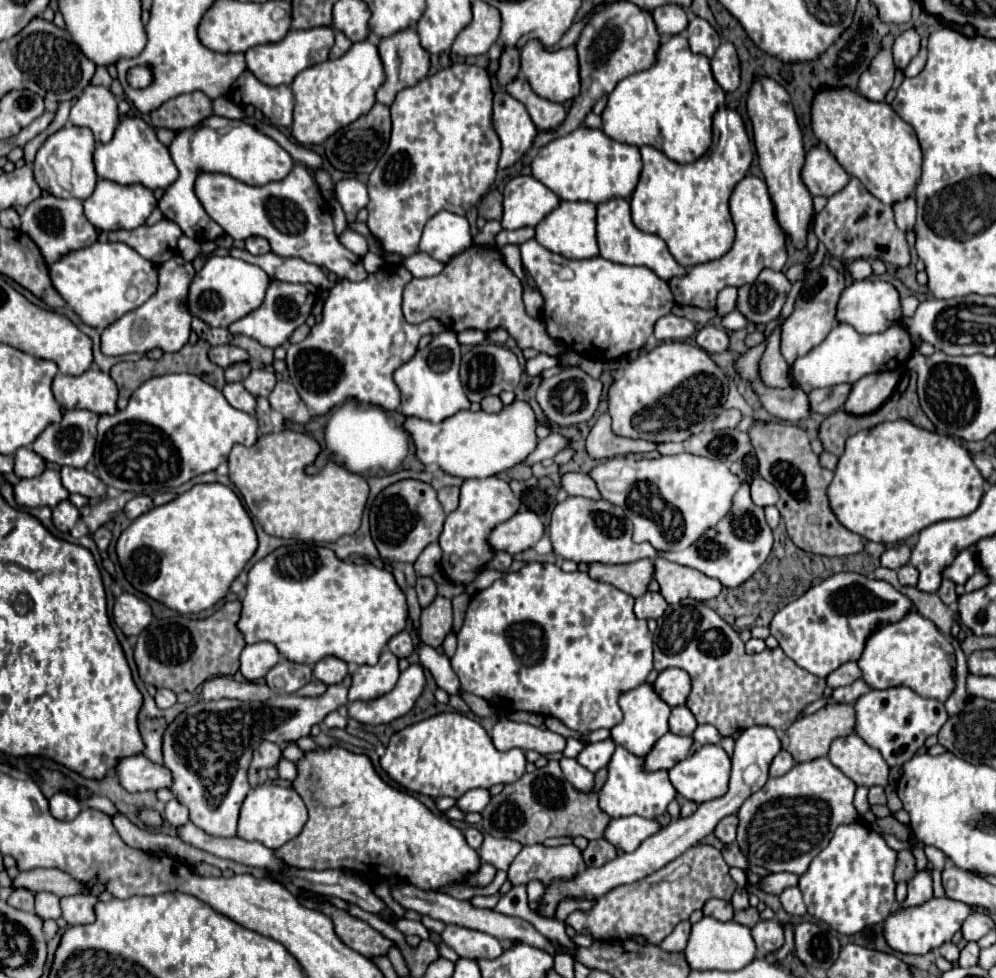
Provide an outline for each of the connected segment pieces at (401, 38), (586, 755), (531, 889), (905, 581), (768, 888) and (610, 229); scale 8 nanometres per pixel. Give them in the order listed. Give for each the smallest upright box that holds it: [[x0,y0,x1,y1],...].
[[376,27,430,107],[576,739,614,773],[528,881,544,911],[898,563,918,587],[758,871,798,895],[598,199,686,281]]

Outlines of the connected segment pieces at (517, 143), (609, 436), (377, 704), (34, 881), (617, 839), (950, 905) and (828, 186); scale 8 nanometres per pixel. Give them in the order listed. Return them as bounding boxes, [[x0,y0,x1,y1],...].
[[492,91,538,169],[586,413,656,459],[348,665,426,725],[12,869,84,897],[604,815,660,851],[884,897,974,955],[802,145,848,197]]

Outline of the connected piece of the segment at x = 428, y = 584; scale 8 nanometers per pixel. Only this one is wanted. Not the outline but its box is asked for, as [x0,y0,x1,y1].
[416,579,436,609]

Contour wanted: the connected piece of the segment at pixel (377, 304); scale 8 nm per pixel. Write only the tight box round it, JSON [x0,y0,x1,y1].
[288,265,444,415]

